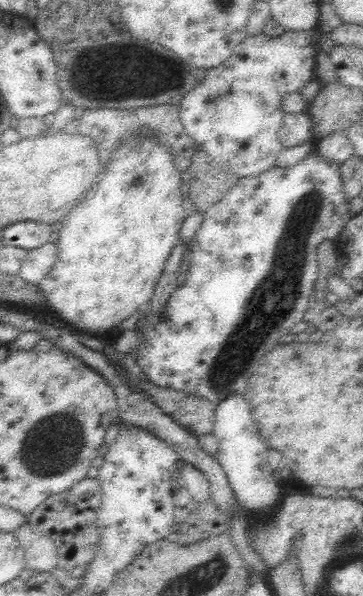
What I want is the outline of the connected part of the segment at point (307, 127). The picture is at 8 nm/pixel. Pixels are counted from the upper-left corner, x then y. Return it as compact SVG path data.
M307 112L303 114L284 114L281 130L278 130L281 147L301 147L303 144L313 140L311 130L313 121Z

